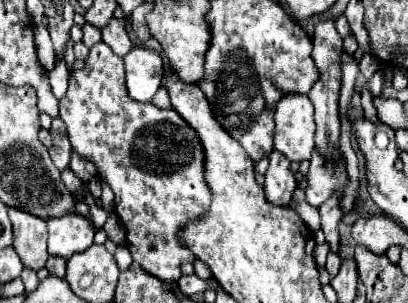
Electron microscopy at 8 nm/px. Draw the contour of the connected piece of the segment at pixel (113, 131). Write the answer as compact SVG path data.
M104 42L90 50L86 66L70 74L68 90L60 100L60 118L66 124L66 132L72 148L92 162L98 176L114 192L114 212L126 228L126 246L132 260L140 264L148 274L164 280L176 282L182 272L182 262L194 262L194 254L184 248L176 234L180 226L198 218L210 206L210 188L204 180L204 152L196 132L170 108L162 110L154 104L138 104L130 100L124 84L124 60L116 56Z

